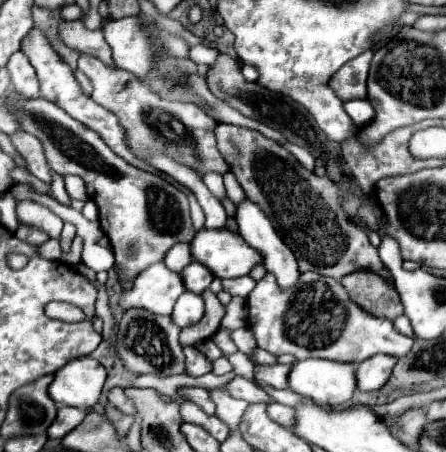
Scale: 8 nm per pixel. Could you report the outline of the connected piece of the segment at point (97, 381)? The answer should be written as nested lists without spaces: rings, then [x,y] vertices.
[[[75,357],[55,371],[49,397],[55,403],[91,409],[101,395],[107,379],[105,367],[93,357]]]

